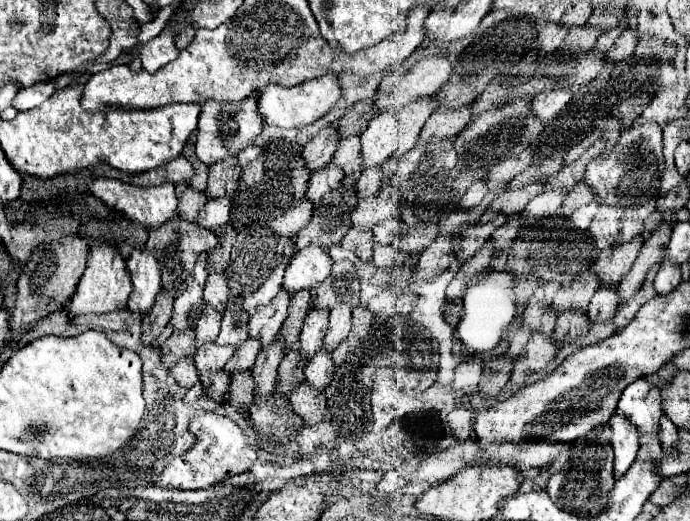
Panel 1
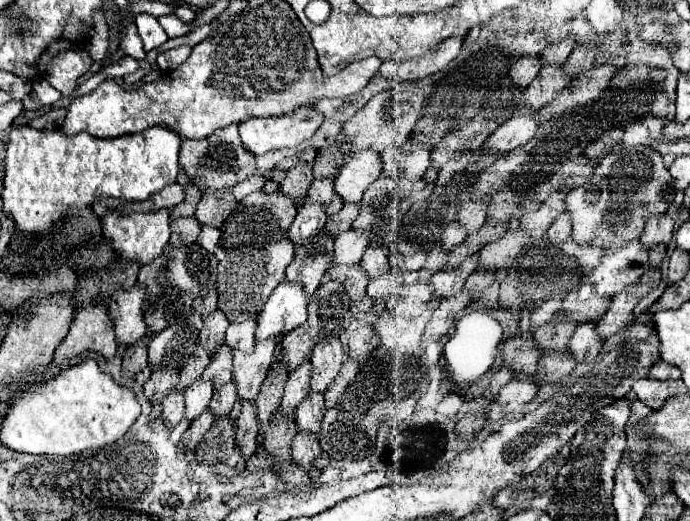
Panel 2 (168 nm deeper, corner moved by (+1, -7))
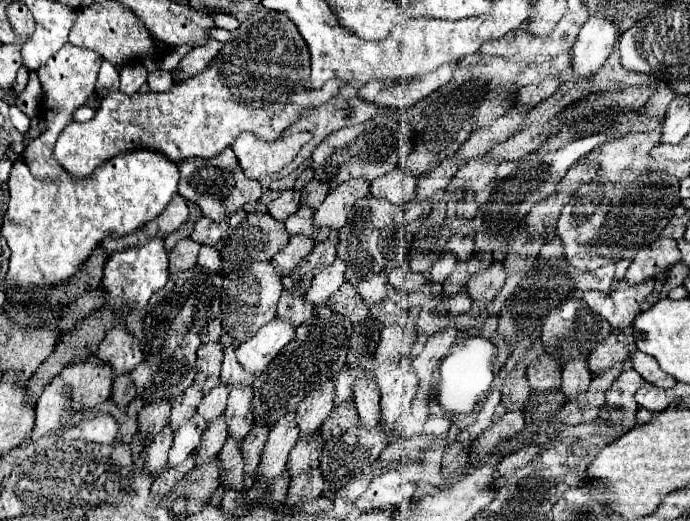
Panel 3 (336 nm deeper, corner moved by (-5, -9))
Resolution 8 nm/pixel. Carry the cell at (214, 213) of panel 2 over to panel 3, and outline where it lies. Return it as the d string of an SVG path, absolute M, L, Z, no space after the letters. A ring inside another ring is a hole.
M201 218L193 232L191 232L191 240L195 240L197 244L205 244L205 246L215 246L227 232L227 226L229 226L229 220L219 220L219 222L213 222L209 218Z

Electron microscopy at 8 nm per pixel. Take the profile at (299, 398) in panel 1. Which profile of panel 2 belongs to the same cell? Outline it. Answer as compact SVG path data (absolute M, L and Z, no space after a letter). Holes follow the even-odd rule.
M297 430L291 448L293 448L293 460L305 470L309 470L313 466L313 460L321 454L317 434L307 430Z

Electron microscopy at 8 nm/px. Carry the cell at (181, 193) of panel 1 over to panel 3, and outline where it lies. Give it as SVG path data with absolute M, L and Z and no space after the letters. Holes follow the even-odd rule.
M183 238L169 254L169 274L185 272L193 268L197 264L197 252L199 252L199 244L189 238Z

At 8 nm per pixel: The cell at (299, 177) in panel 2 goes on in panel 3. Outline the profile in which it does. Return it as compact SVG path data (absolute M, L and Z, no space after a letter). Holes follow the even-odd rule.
M285 190L285 192L281 192L281 196L277 200L273 200L267 206L267 212L275 220L285 222L291 214L295 214L299 210L299 198L301 198L301 192L299 190Z

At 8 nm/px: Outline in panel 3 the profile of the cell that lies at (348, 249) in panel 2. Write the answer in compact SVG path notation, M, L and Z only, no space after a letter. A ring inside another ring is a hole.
M335 260L329 268L319 272L313 278L313 282L305 294L307 302L311 302L313 306L325 304L329 300L329 296L335 294L339 290L339 286L345 282L345 278L343 278L345 270L347 270L347 264L343 260Z

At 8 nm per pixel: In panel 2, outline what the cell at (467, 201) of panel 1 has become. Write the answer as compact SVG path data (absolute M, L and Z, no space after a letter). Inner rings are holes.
M455 220L453 224L449 224L449 226L445 228L441 244L443 244L443 248L445 248L445 250L451 250L451 248L459 246L465 238L467 238L467 228L465 228L465 226L461 226L461 224Z

